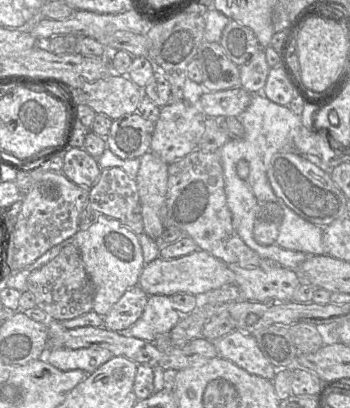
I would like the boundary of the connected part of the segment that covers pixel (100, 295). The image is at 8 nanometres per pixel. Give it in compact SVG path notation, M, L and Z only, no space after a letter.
M101 216L88 228L78 230L72 241L93 285L92 311L104 316L129 288L138 284L145 265L138 236L118 220Z

